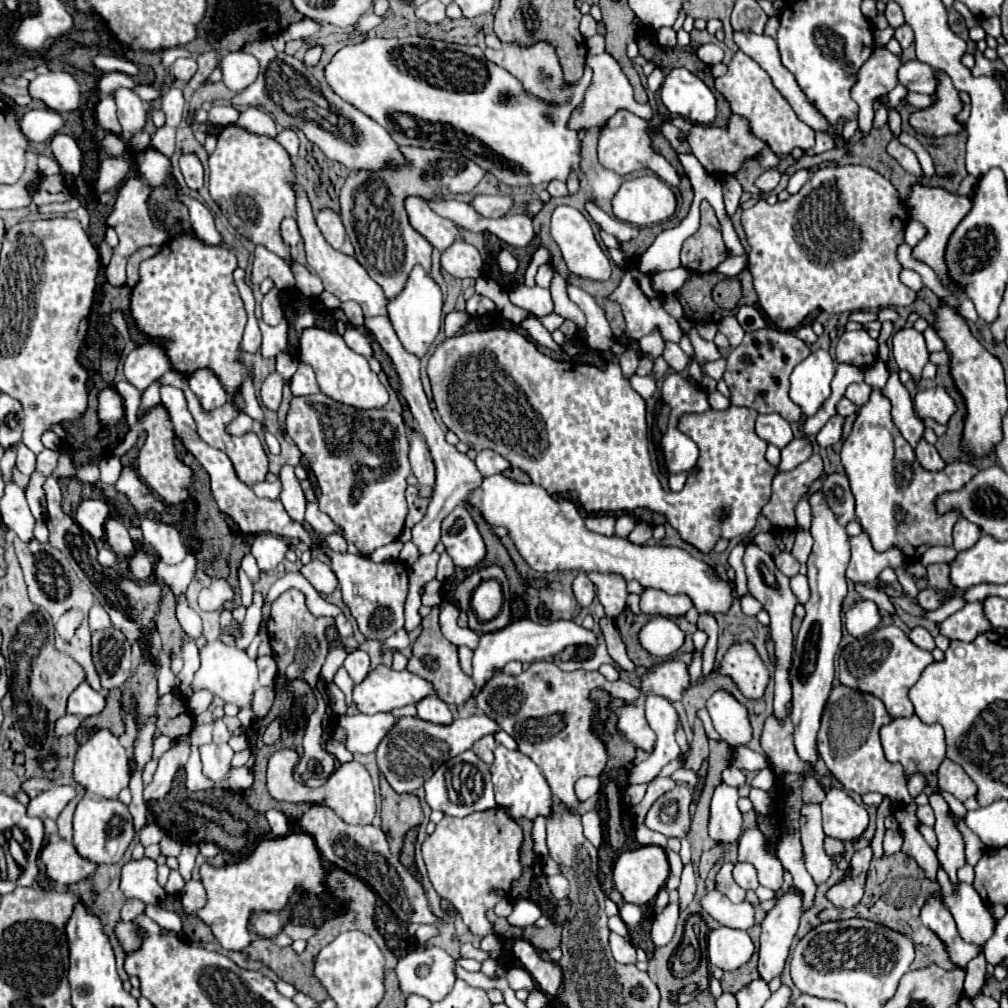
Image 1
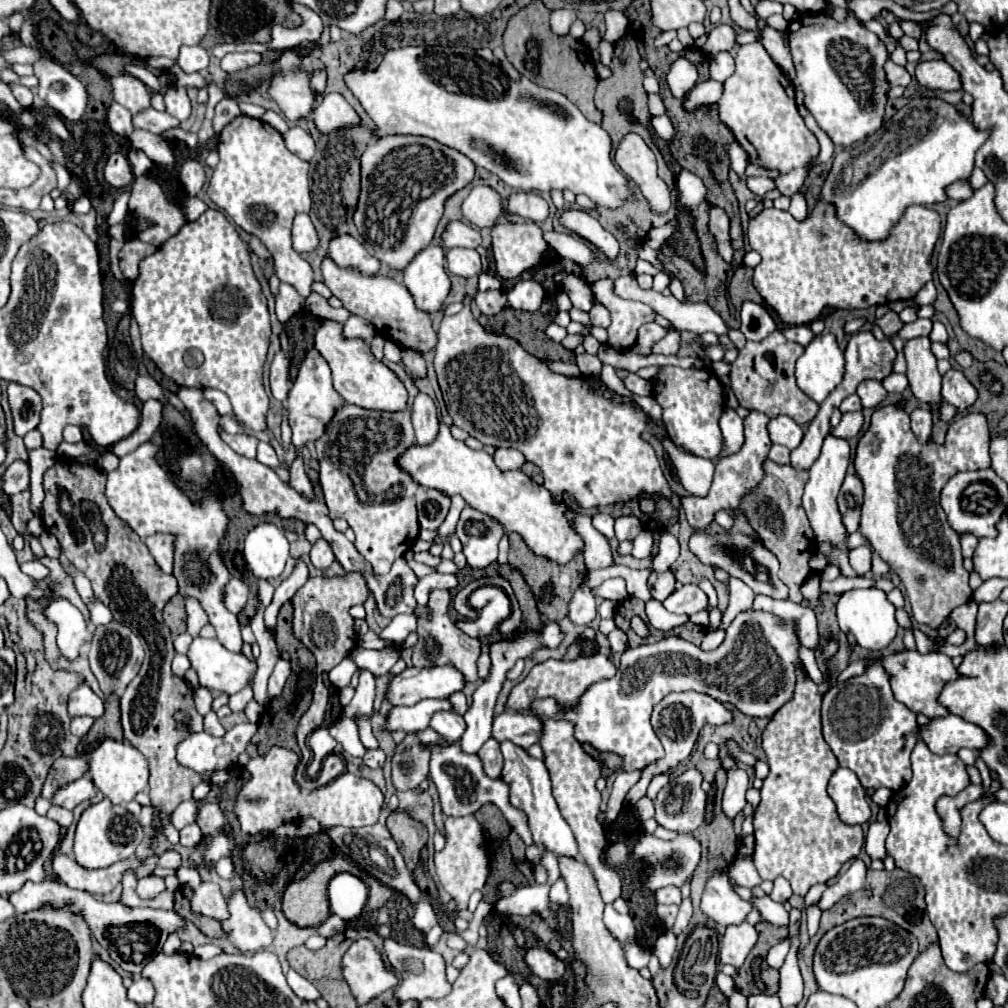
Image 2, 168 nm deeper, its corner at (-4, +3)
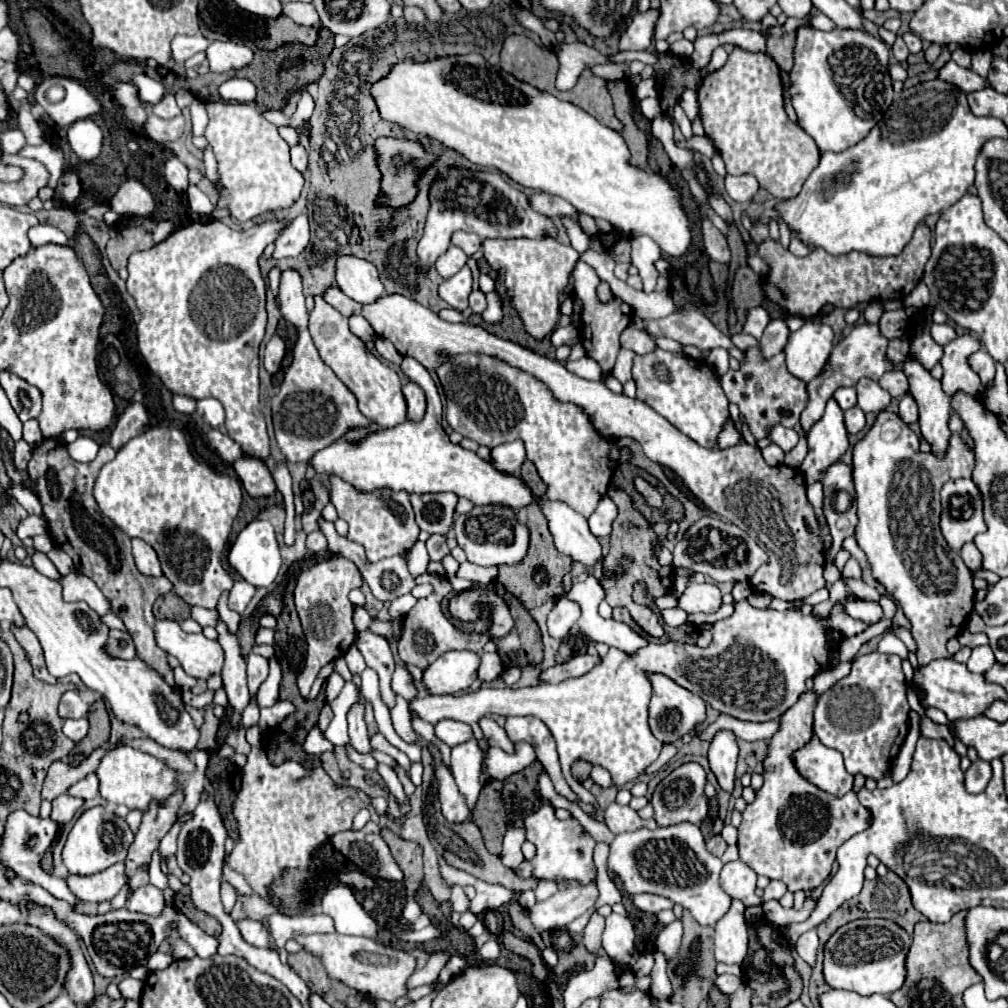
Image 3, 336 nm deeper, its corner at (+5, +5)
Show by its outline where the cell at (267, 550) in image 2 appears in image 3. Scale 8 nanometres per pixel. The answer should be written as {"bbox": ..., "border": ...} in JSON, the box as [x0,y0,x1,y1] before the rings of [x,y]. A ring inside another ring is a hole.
{"bbox":[229,520,281,586],"border":[[[267,520],[247,524],[231,544],[229,564],[253,586],[269,586],[281,568],[273,526]]]}

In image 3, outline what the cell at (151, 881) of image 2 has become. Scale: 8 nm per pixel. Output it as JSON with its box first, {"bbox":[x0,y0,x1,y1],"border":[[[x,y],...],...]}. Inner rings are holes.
{"bbox":[127,884,165,916],"border":[[[151,884],[137,888],[131,894],[131,898],[127,900],[127,908],[131,912],[143,912],[149,916],[159,916],[159,912],[163,912],[163,908],[165,908],[163,892]]]}

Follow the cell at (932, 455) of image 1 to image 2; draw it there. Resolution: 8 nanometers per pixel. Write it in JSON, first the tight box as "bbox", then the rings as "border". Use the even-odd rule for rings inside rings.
{"bbox":[912,408,932,444],"border":[[[916,408],[912,414],[912,432],[916,434],[916,438],[922,442],[922,444],[928,444],[932,442],[932,414],[928,410],[922,410],[922,408]]]}

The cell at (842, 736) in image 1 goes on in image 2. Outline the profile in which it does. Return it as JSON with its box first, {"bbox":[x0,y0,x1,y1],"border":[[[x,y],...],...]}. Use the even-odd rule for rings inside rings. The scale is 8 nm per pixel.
{"bbox":[822,664,918,790],"border":[[[880,664],[870,666],[862,676],[856,676],[856,678],[850,678],[846,682],[832,686],[828,690],[828,694],[824,694],[824,700],[822,700],[824,740],[832,748],[834,756],[838,758],[838,764],[842,768],[852,770],[858,776],[864,790],[878,790],[882,786],[886,786],[890,790],[902,790],[910,782],[910,778],[912,778],[910,752],[912,752],[914,744],[918,742],[916,730],[918,730],[916,714],[910,712],[904,704],[894,700],[890,682],[888,682],[888,674],[884,672],[884,668]]]}

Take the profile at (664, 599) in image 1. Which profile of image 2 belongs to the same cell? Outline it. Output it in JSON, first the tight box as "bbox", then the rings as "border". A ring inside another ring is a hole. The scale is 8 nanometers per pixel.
{"bbox":[662,584,708,616],"border":[[[684,584],[682,588],[678,588],[676,592],[672,592],[664,602],[662,606],[668,610],[668,612],[674,612],[674,614],[686,614],[686,616],[692,616],[700,610],[706,610],[708,606],[708,598],[706,594],[694,586],[694,584]]]}

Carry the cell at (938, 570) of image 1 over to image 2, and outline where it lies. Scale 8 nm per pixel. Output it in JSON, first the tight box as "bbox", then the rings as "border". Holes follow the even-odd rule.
{"bbox":[854,406,990,628],"border":[[[896,406],[876,408],[868,432],[858,440],[854,468],[864,484],[860,532],[904,582],[914,620],[920,624],[938,628],[956,606],[972,598],[968,572],[962,566],[960,536],[948,524],[938,500],[940,490],[954,474],[990,466],[988,448],[990,430],[984,414],[958,416],[958,426],[950,426],[946,444],[924,446],[910,430],[910,416]]]}

